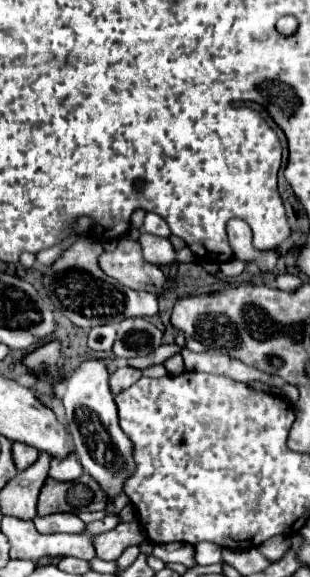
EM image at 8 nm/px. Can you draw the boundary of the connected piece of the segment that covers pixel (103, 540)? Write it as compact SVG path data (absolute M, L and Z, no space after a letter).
M120 521L116 529L94 537L96 557L104 561L116 561L126 547L140 545L144 539L146 537L144 537L138 521L132 521L132 523L122 523Z

